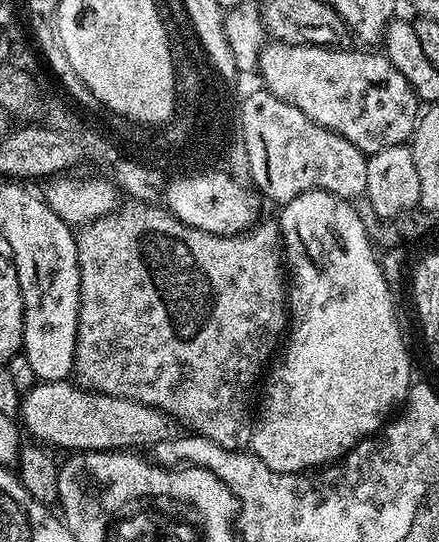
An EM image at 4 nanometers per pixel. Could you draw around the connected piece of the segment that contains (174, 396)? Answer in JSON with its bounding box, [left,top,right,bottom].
[74,201,289,451]

